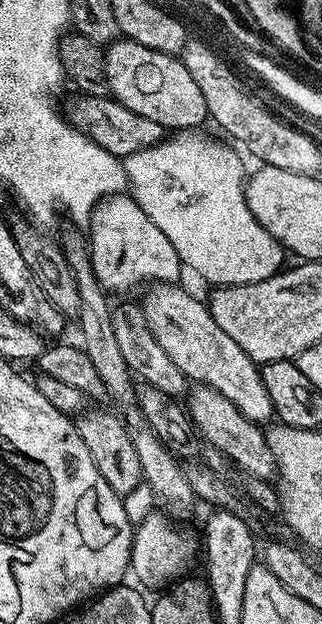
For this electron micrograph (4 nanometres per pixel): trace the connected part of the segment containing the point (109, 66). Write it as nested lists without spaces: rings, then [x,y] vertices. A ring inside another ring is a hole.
[[[118,38],[105,48],[105,69],[107,70],[107,82],[109,83],[109,91],[111,93],[112,99],[118,100],[119,103],[121,103],[123,106],[127,106],[127,110],[135,110],[135,114],[143,114],[143,118],[151,118],[151,122],[159,122],[159,126],[163,126],[166,130],[197,130],[202,127],[200,125],[201,123],[206,123],[207,117],[209,115],[209,111],[207,110],[207,102],[203,102],[203,94],[199,91],[199,85],[195,83],[195,78],[191,78],[191,73],[187,71],[187,66],[176,55],[167,52],[160,52],[159,50],[151,50],[147,46],[139,46],[139,42],[135,42],[134,40]]]

